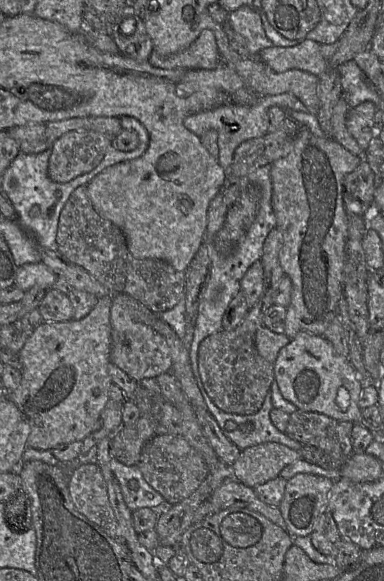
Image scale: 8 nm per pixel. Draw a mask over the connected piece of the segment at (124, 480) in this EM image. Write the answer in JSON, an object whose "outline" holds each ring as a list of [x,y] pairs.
{"outline":[[[112,458],[109,467],[115,475],[124,501],[131,511],[152,508],[157,512],[167,506],[164,497],[145,481],[137,465],[127,466]]]}

